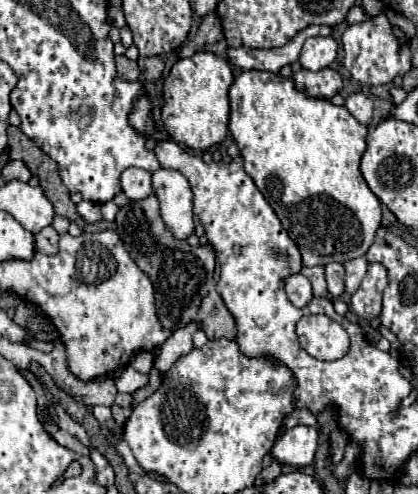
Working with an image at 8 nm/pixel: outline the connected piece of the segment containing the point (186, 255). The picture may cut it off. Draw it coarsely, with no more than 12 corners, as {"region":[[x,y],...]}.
{"region":[[155,195],[115,223],[153,281],[157,317],[235,339],[215,291],[215,253],[175,239]]}

